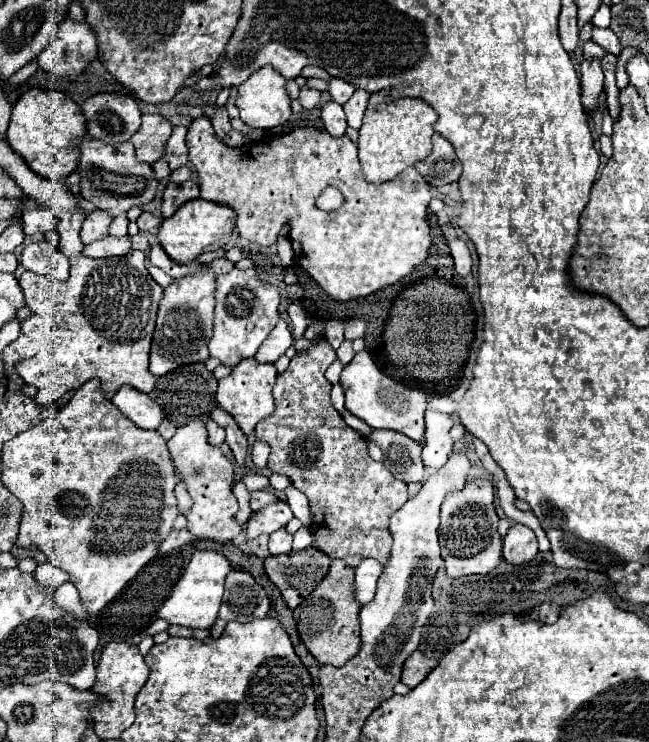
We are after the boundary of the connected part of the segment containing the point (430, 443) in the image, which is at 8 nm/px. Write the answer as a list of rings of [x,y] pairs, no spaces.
[[[428,410],[424,422],[426,422],[426,432],[424,432],[424,446],[422,446],[422,462],[430,470],[440,470],[446,464],[448,454],[454,446],[448,434],[452,428],[452,420],[446,414]]]

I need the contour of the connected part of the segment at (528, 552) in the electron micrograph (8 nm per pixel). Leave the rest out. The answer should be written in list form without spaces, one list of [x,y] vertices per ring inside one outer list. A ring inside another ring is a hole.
[[[512,524],[504,538],[502,556],[512,564],[520,564],[532,560],[536,554],[538,554],[538,542],[534,532],[524,524]]]

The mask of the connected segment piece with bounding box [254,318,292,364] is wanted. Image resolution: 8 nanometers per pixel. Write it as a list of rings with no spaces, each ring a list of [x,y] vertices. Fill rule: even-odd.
[[[280,318],[280,322],[276,324],[276,328],[268,334],[268,338],[262,342],[262,346],[258,348],[256,352],[256,360],[260,364],[266,364],[266,362],[276,362],[290,346],[292,342],[292,332],[290,332],[290,326],[286,324],[286,320]]]

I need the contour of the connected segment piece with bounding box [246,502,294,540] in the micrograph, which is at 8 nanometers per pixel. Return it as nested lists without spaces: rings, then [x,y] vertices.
[[[278,502],[268,508],[262,508],[262,510],[258,510],[258,514],[250,516],[246,540],[254,540],[260,534],[270,534],[272,530],[288,524],[292,518],[294,518],[294,514],[286,502]]]

